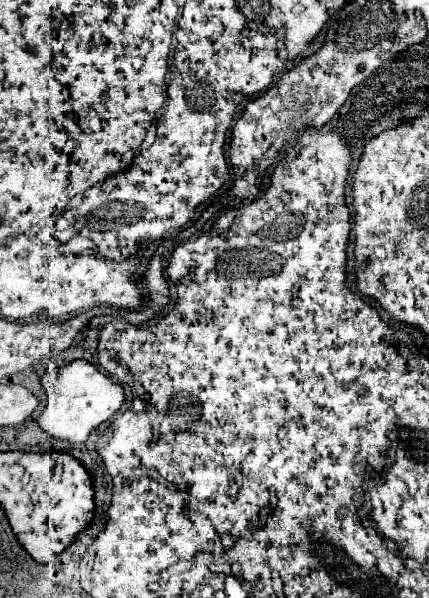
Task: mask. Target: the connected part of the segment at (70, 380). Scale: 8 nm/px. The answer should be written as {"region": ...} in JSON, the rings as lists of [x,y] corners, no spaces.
{"region":[[[74,360],[58,372],[54,390],[50,392],[48,404],[38,422],[54,438],[84,442],[88,440],[92,430],[96,430],[102,422],[110,420],[116,412],[120,412],[124,402],[124,388],[120,384],[114,384],[108,376],[100,374],[90,362]]]}

